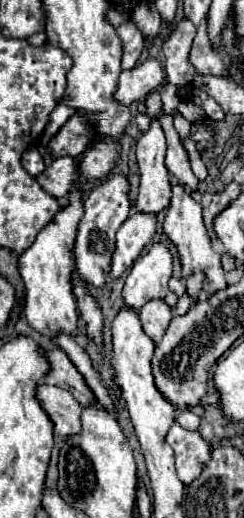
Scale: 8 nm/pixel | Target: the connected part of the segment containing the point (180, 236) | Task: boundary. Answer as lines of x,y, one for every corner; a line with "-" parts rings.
174,183
172,185
172,199
170,199
170,205
166,209
162,227
164,227
164,233
170,237
170,241
176,245
176,249
180,253
184,277
190,277
194,271
204,271
206,273
204,291
208,295
212,295
212,293
216,293
216,291
227,287
227,283
224,281
224,271
220,267
220,255
212,249
212,241
210,241
208,231
206,231
204,221
202,221
202,207
186,191
186,187
182,183

